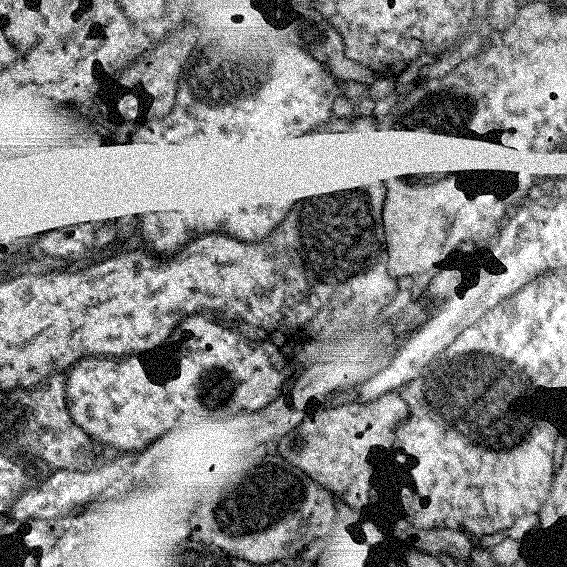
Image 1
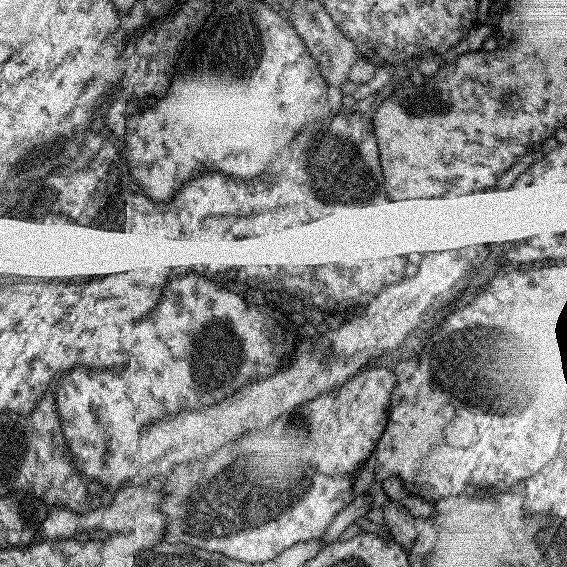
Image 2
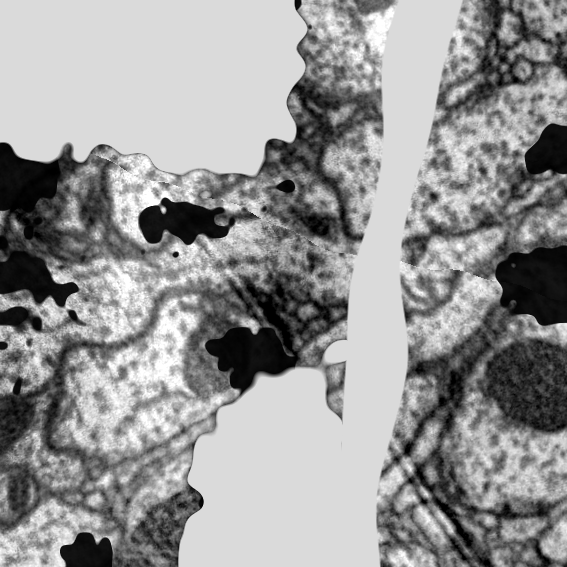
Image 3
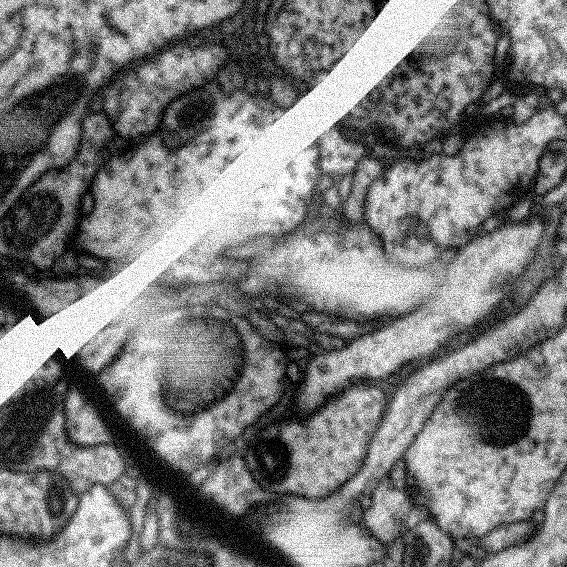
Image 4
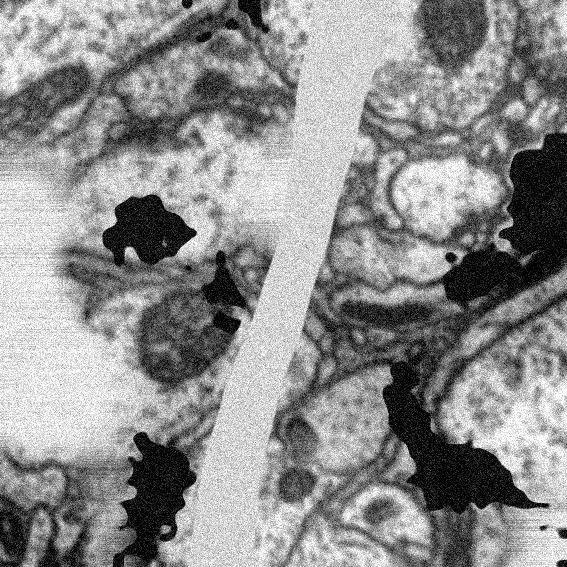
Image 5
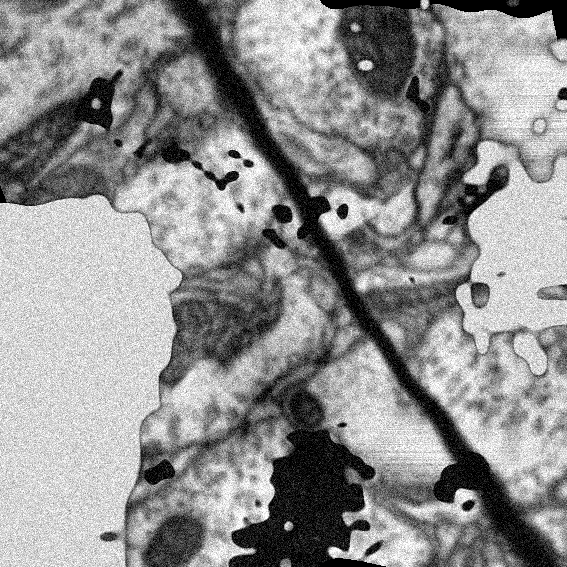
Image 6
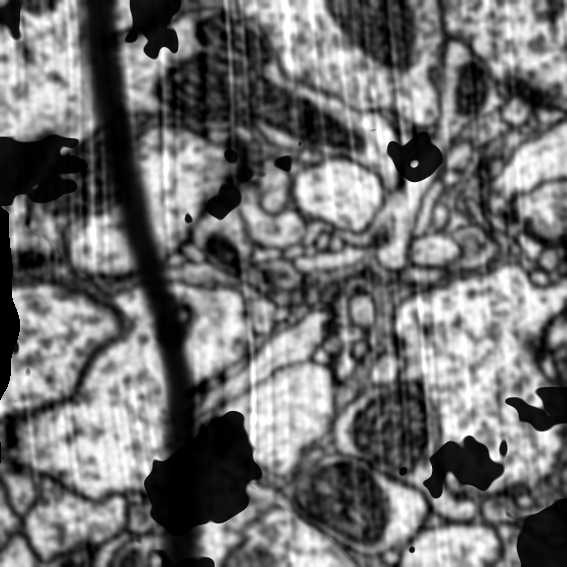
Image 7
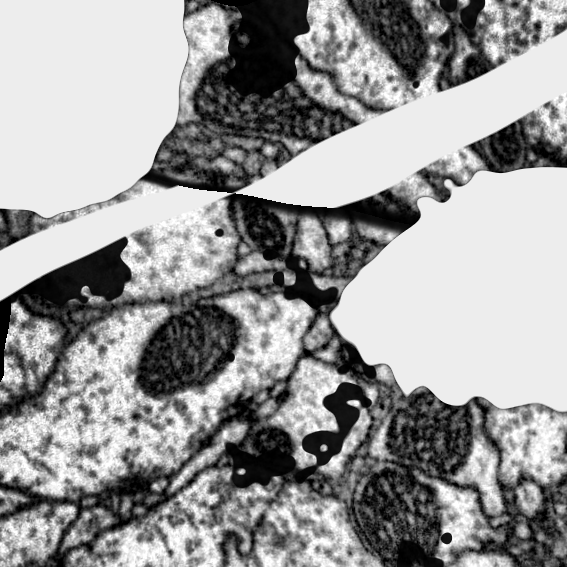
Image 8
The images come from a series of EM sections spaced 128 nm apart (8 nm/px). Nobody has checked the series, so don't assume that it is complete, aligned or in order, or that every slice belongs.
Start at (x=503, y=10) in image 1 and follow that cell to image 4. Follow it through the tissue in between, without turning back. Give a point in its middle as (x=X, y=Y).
(x=526, y=108)

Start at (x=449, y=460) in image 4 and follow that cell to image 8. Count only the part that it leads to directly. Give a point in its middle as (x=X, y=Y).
(x=531, y=419)

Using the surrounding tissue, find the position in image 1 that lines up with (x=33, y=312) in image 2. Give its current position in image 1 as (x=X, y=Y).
(x=35, y=306)

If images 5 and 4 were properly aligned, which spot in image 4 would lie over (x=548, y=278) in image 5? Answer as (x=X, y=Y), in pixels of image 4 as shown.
(x=537, y=309)

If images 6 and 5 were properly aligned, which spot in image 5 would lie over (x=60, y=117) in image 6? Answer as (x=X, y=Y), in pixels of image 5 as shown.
(x=24, y=111)

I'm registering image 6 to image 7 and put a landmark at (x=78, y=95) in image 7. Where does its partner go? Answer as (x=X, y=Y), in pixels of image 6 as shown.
(x=55, y=111)

